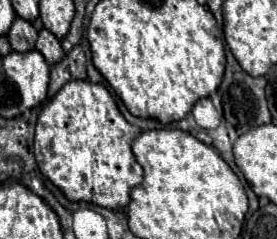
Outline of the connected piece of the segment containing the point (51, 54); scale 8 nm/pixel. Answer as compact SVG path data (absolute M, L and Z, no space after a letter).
M42 30L38 34L38 42L36 42L36 50L44 56L44 60L52 66L52 62L60 62L60 58L64 58L64 50L60 46L60 40L48 32L48 30Z

